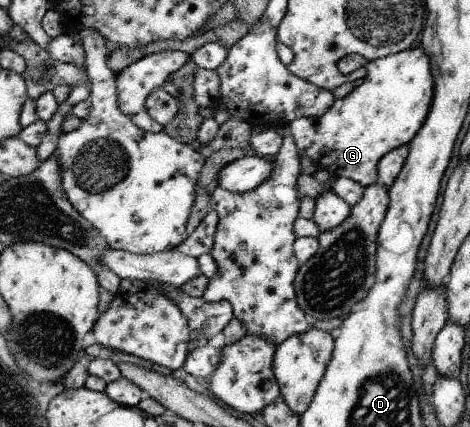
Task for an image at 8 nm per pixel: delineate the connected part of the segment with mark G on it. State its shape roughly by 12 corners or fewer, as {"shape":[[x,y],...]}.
{"shape":[[419,47],[368,62],[320,117],[287,126],[300,155],[364,187],[433,98]]}

